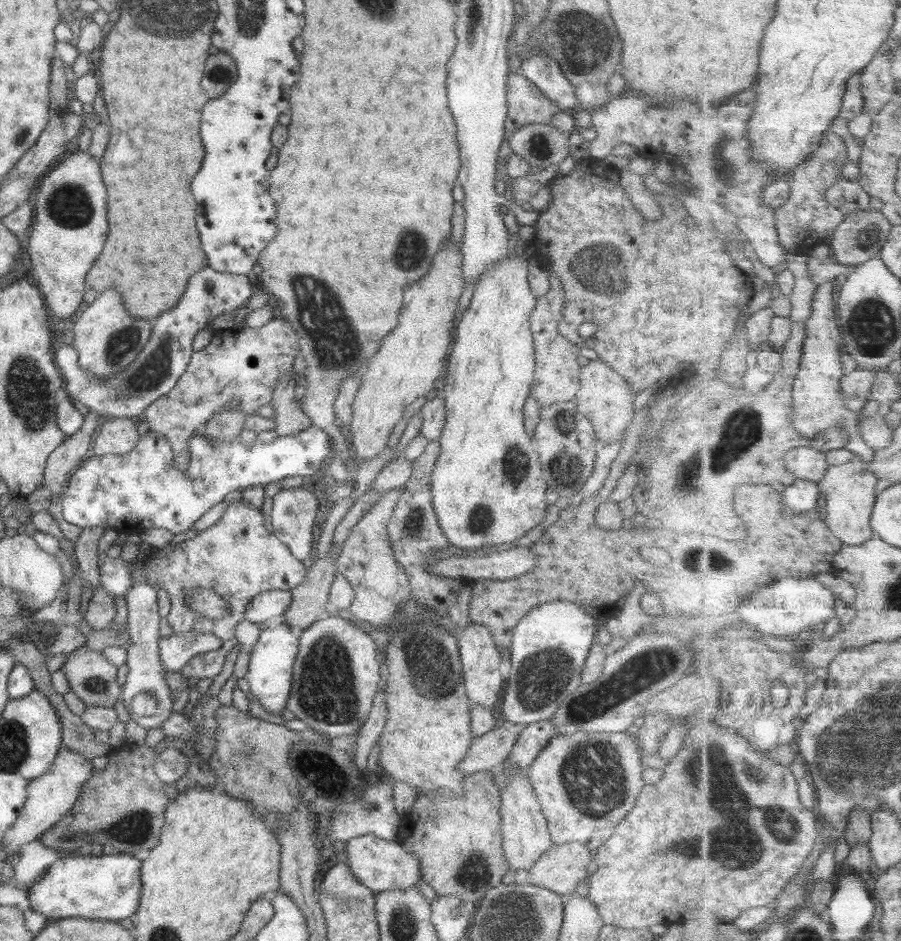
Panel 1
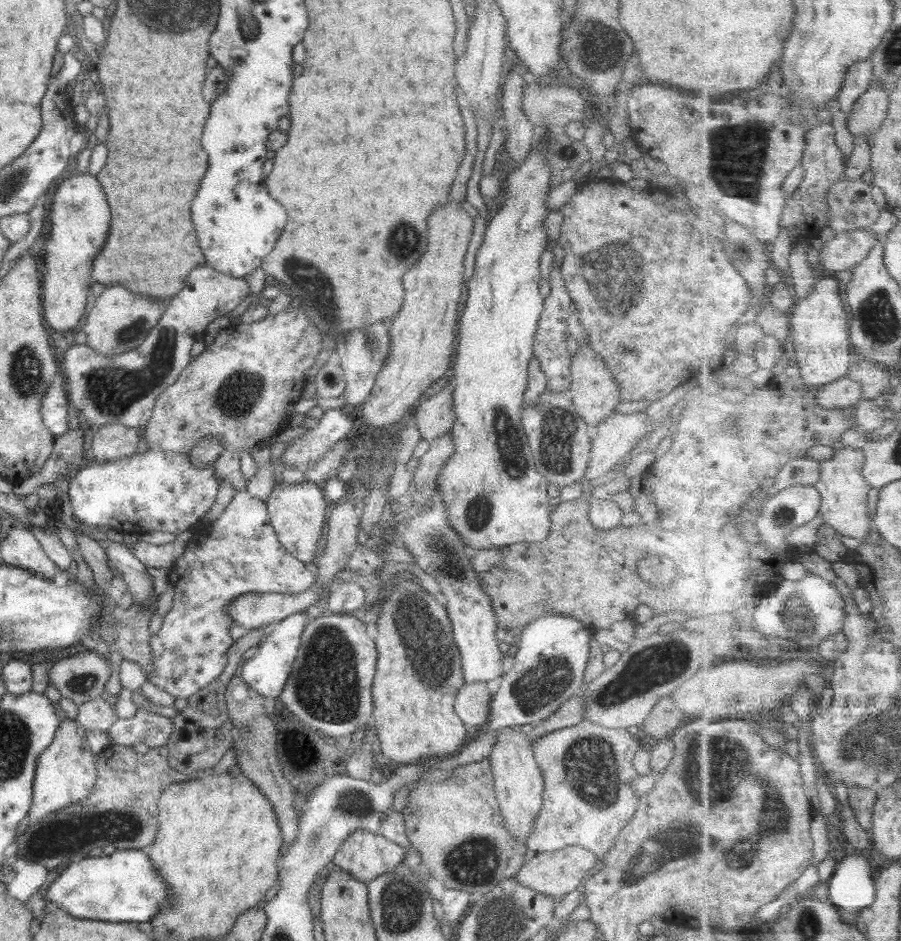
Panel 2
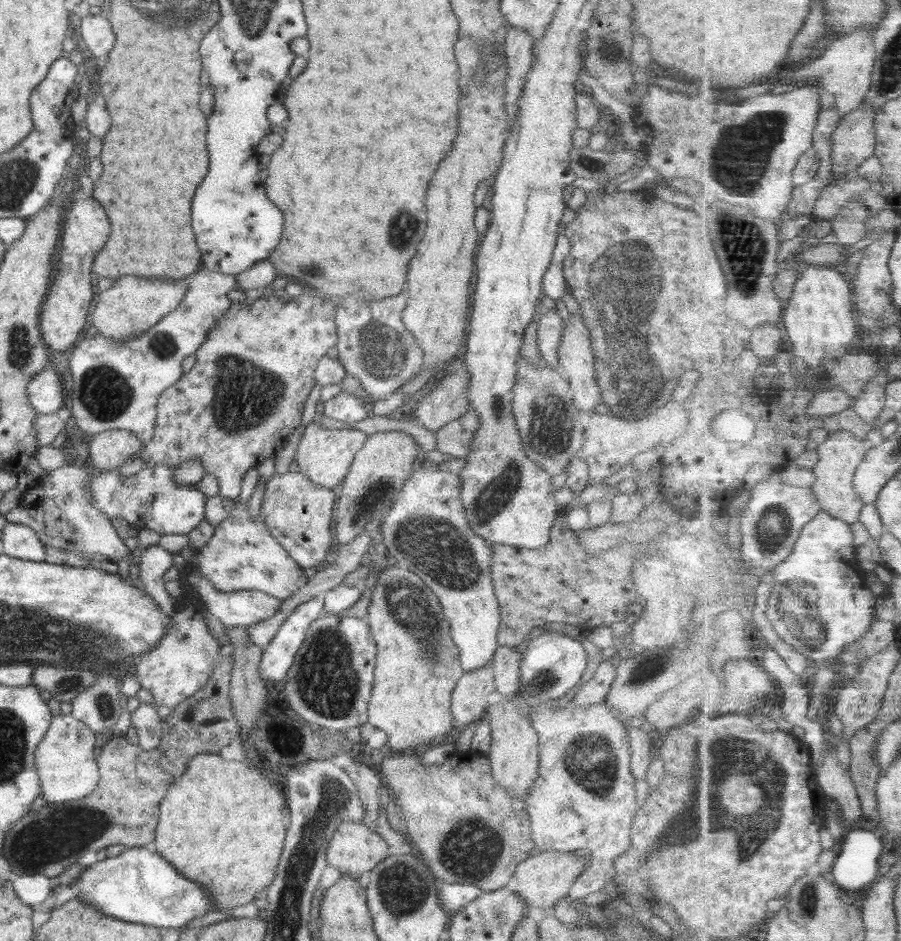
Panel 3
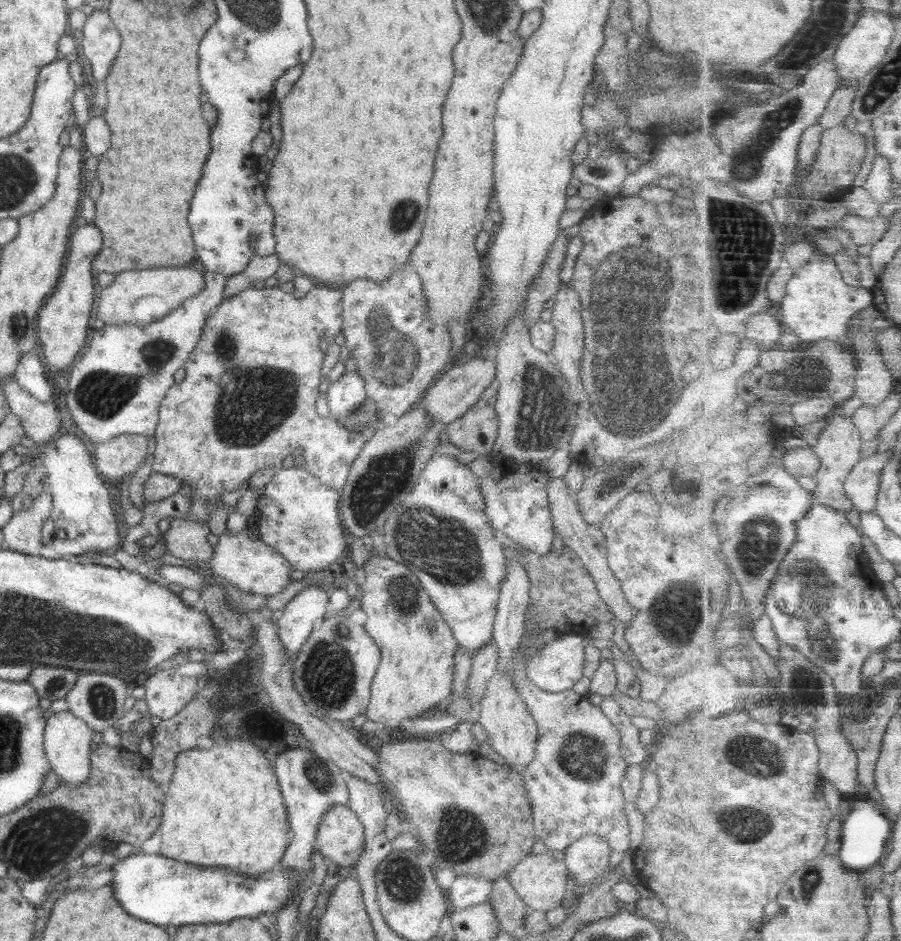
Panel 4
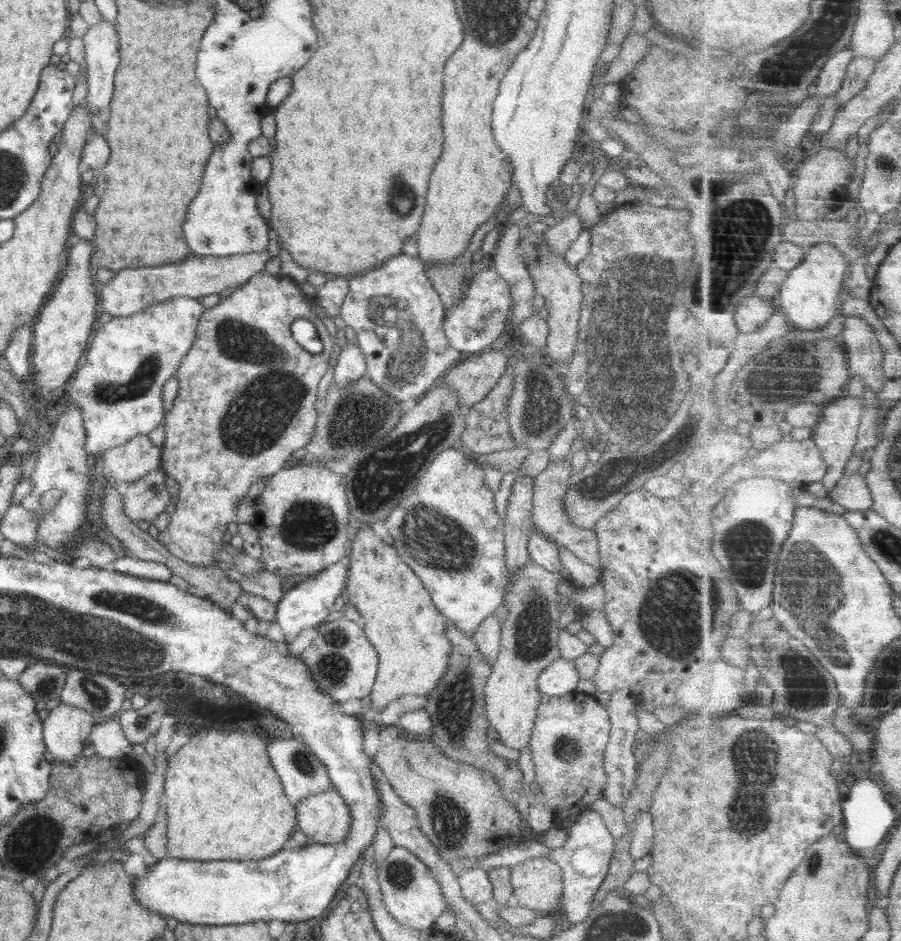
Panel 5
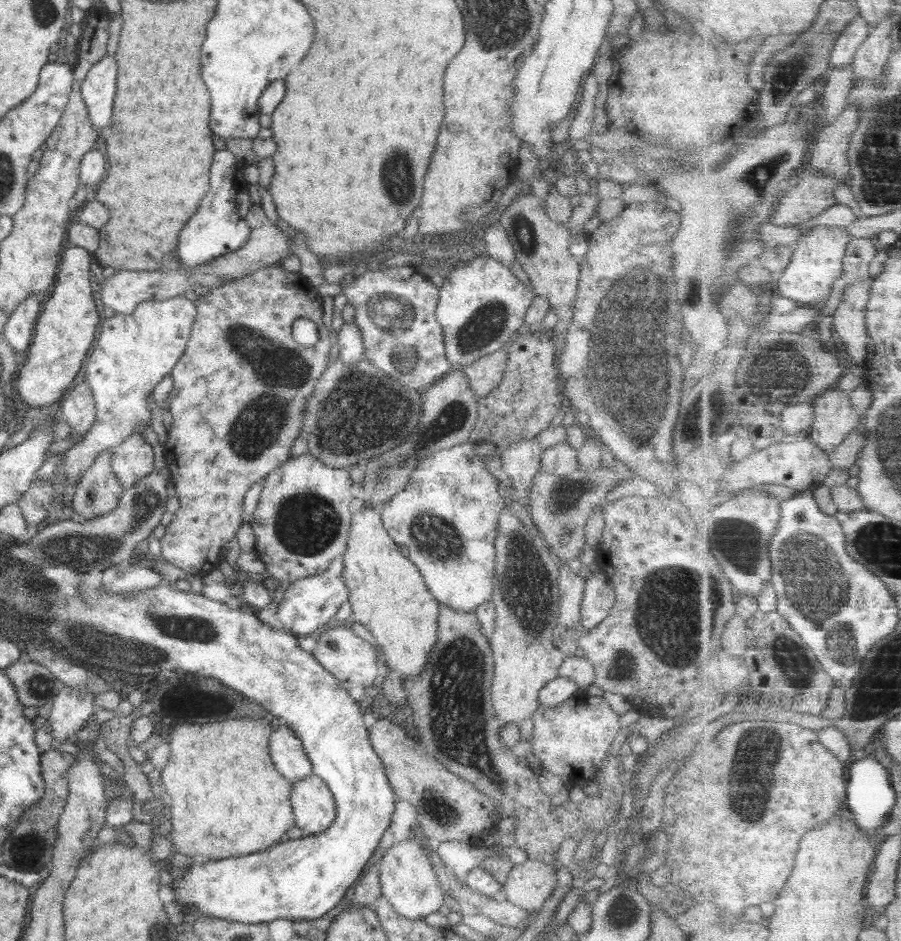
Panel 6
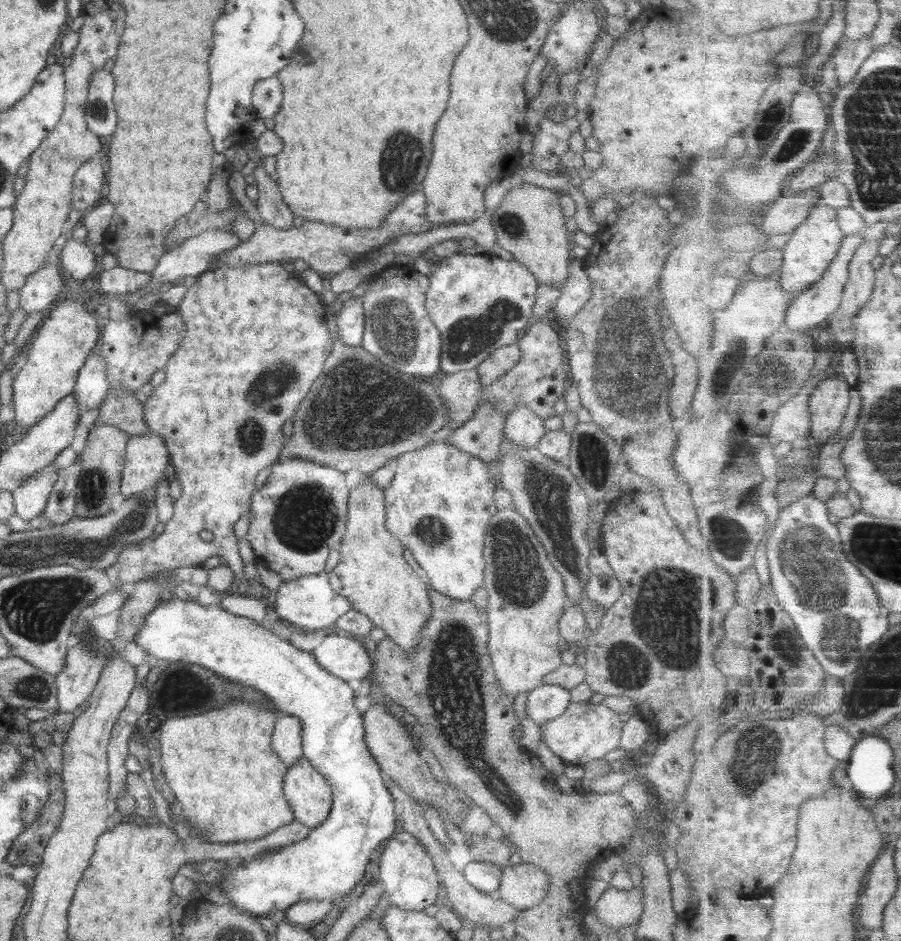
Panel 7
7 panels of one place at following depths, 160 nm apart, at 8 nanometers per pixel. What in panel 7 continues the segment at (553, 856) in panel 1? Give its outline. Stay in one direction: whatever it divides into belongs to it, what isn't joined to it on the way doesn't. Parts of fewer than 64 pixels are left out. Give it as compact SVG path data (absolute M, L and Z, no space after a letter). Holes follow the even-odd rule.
M532 863L508 865L501 869L498 898L520 911L535 907L547 895L549 878L546 871Z

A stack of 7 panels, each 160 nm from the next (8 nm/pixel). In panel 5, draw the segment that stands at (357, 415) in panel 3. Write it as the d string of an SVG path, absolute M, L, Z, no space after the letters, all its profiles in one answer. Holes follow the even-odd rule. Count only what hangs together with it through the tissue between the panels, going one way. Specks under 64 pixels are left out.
M345 343L334 368L333 380L337 387L346 386L367 374L365 358L360 347L356 343Z

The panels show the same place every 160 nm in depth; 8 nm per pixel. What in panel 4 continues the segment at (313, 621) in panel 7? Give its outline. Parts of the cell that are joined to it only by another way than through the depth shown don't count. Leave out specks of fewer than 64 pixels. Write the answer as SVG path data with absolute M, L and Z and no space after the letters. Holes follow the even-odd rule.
M306 587L282 609L276 620L276 632L292 662L319 620L327 615L329 595L322 588Z

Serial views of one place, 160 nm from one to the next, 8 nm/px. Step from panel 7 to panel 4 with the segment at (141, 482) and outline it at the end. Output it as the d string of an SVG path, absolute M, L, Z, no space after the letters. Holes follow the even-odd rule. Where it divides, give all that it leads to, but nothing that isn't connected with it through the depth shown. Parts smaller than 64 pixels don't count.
M118 435L96 444L94 465L106 479L119 483L140 470L148 456L148 440L144 435Z

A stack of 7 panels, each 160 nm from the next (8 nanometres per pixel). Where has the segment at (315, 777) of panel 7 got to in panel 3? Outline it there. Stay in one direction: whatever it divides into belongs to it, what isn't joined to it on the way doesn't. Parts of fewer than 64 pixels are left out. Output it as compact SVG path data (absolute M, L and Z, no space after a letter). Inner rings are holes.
M346 822L329 840L326 858L329 865L357 878L390 854L386 841L378 833L364 824Z

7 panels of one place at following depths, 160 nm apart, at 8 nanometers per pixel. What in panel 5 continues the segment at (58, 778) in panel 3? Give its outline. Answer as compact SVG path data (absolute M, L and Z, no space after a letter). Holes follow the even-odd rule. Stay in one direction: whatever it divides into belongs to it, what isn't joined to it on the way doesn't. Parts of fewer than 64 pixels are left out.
M60 703L50 710L43 721L43 739L51 754L75 765L75 758L81 755L84 741L89 738L95 724L93 716L81 708Z

